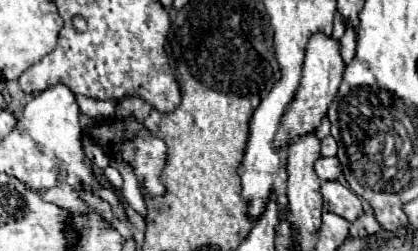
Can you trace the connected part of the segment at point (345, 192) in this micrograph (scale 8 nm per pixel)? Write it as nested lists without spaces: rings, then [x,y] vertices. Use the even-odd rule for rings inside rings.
[[[325,181],[321,185],[321,197],[325,211],[333,211],[335,215],[341,215],[351,223],[363,215],[359,197],[351,189],[343,187],[339,181]]]

